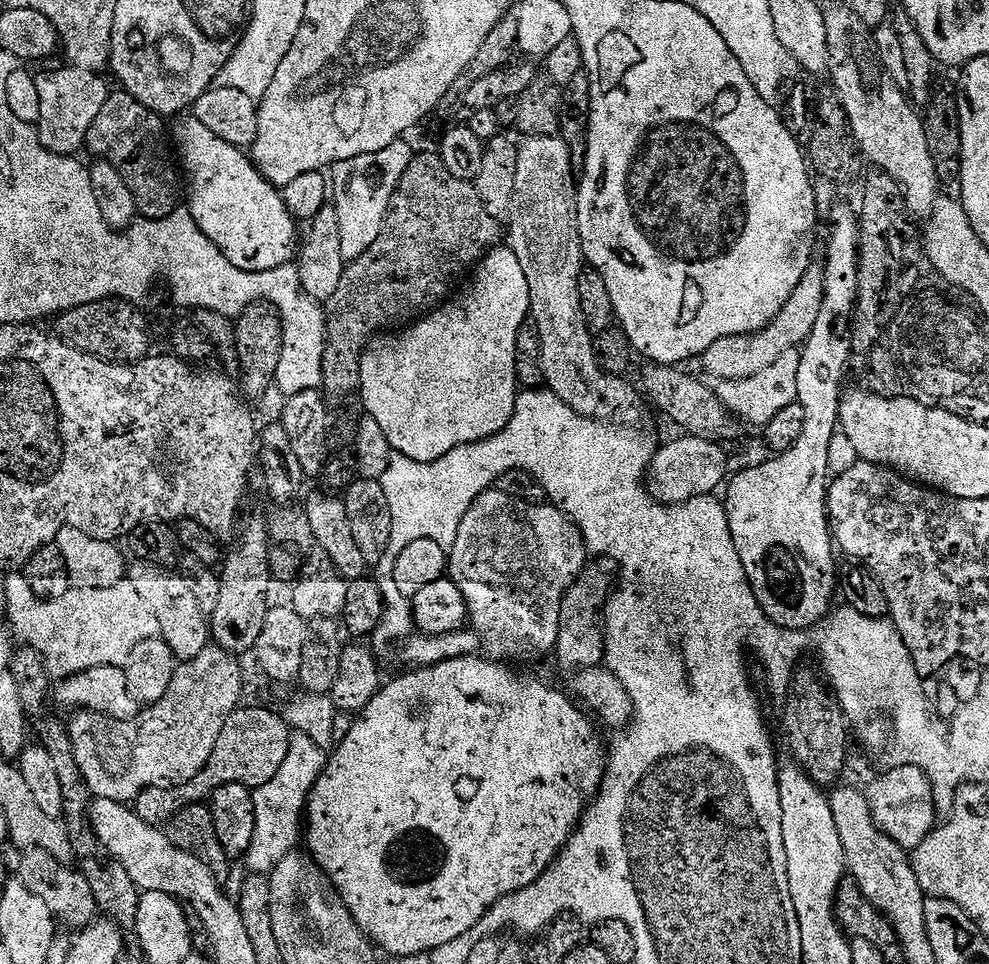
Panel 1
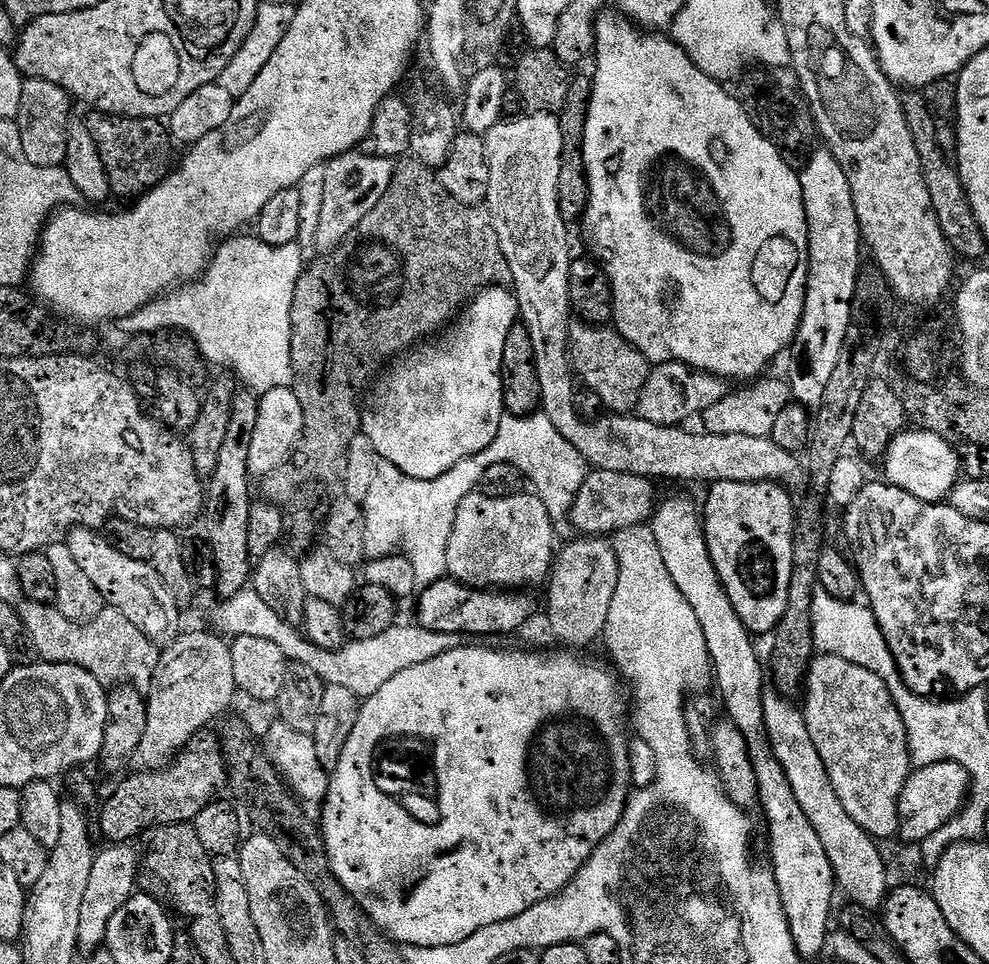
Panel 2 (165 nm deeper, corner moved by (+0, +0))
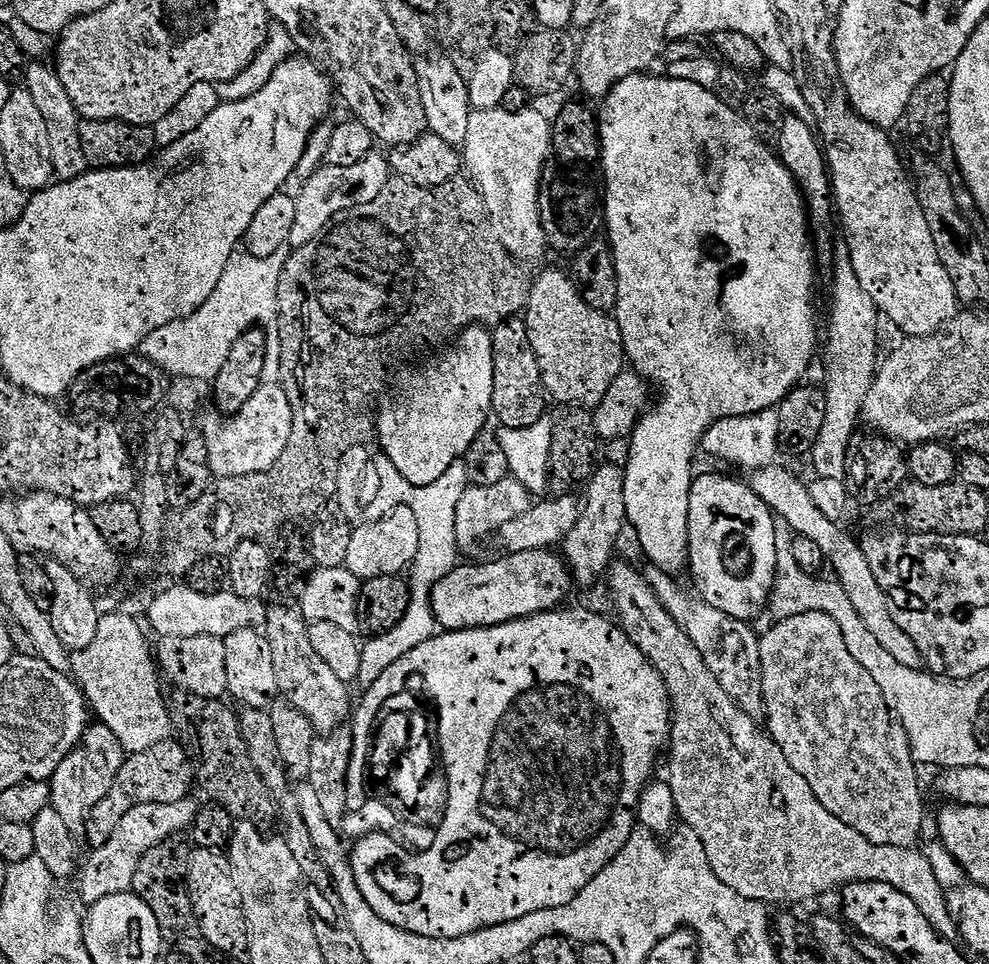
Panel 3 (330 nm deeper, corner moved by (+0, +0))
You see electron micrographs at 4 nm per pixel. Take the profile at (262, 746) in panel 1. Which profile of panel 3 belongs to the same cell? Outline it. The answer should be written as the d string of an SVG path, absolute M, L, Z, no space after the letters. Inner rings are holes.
M172 738L151 746L148 750L142 750L141 753L129 755L120 771L120 779L110 786L110 794L106 794L102 802L91 805L86 822L87 843L92 846L107 843L122 816L136 806L142 806L143 803L176 803L189 799L192 764L188 757L190 752Z

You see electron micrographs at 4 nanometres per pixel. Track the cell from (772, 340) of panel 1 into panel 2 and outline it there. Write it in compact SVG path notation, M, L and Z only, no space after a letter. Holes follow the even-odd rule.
M656 364L646 378L646 386L640 391L640 401L635 406L637 417L662 427L683 425L691 416L699 417L714 403L720 402L730 392L729 385L719 376L699 372L688 364Z

